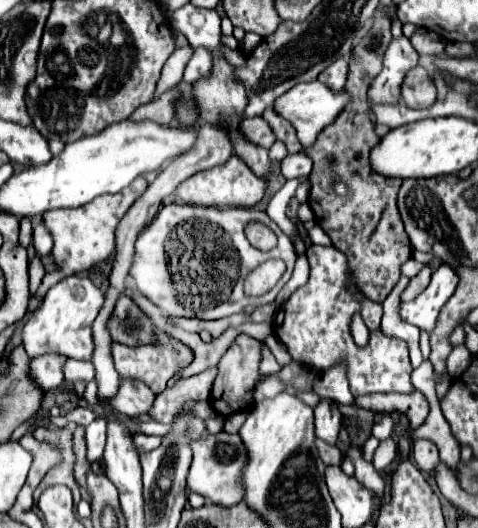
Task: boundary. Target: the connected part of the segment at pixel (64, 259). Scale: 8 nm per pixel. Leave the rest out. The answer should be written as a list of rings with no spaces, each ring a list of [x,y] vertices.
[[[144,176],[136,178],[130,188],[118,192],[118,194],[104,194],[100,198],[94,198],[90,204],[84,204],[80,208],[68,208],[68,210],[50,210],[44,212],[42,220],[44,226],[48,228],[48,232],[52,234],[54,246],[52,246],[52,258],[58,264],[58,268],[70,276],[70,274],[78,274],[84,270],[90,270],[92,266],[104,262],[110,258],[110,254],[114,252],[114,230],[120,222],[120,218],[128,212],[128,208],[134,204],[136,198],[140,198],[140,194],[144,194],[144,190],[148,188],[148,182]]]

